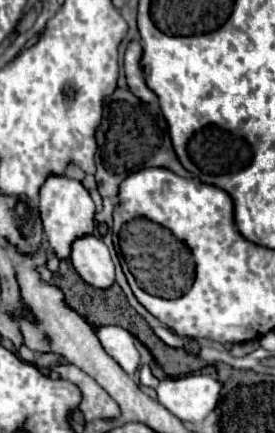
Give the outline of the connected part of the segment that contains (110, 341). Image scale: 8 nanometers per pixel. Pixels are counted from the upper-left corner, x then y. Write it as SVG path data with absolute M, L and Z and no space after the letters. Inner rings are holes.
M99 326L95 330L105 352L115 358L127 374L133 374L139 366L139 352L133 344L133 336L121 326Z

